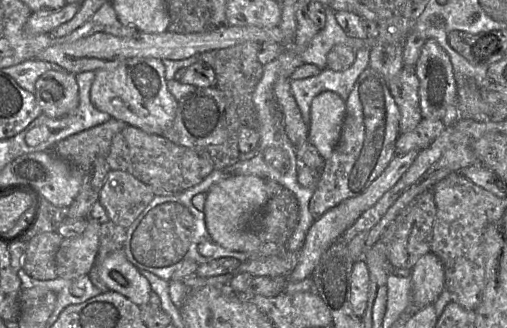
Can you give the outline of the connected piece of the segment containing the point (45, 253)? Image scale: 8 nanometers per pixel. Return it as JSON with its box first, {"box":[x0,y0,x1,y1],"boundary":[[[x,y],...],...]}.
{"box":[21,232,63,280],"boundary":[[[43,232],[27,242],[21,269],[36,280],[57,277],[55,257],[63,238],[57,232]]]}

